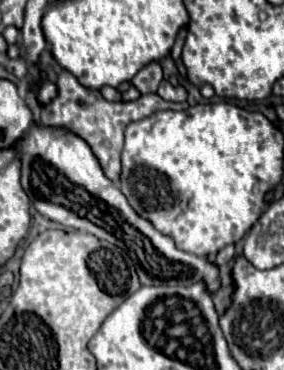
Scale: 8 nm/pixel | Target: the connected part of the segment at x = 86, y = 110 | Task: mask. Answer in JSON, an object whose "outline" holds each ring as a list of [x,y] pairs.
{"outline":[[[64,70],[58,76],[56,84],[58,84],[58,96],[50,104],[42,106],[42,124],[48,128],[70,130],[76,136],[80,136],[92,148],[106,178],[112,182],[118,182],[120,178],[120,154],[122,154],[122,144],[124,144],[124,128],[130,122],[142,120],[160,110],[186,110],[188,108],[188,102],[168,102],[168,100],[162,100],[158,94],[144,94],[134,102],[122,102],[122,100],[108,102],[102,98],[98,90],[82,86],[78,78],[68,70]]]}

